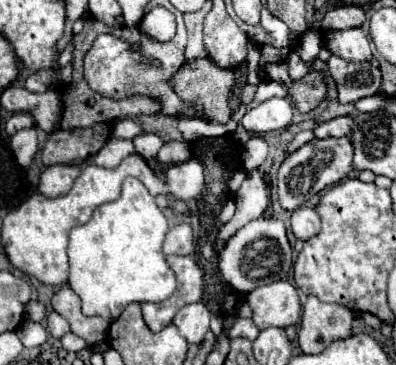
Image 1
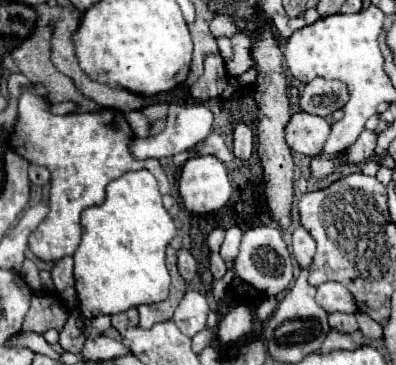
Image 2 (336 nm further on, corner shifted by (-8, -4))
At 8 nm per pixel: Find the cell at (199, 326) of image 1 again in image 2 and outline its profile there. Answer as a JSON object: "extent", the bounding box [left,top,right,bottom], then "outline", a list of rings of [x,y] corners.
{"extent":[172,291,208,337],"outline":[[[186,291],[184,299],[180,301],[180,305],[174,311],[172,321],[184,335],[194,337],[198,331],[202,331],[206,327],[206,315],[208,315],[206,297],[198,291]]]}

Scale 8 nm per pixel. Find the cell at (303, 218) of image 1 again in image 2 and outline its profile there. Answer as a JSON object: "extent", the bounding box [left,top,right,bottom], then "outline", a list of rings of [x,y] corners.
{"extent":[292,227,316,267],"outline":[[[298,227],[292,233],[292,253],[294,253],[296,261],[300,263],[300,267],[310,267],[312,265],[312,257],[316,253],[316,245],[314,245],[312,235],[304,227]]]}

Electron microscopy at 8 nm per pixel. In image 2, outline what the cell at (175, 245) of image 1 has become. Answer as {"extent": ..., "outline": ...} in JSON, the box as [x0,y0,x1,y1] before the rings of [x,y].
{"extent":[178,249,196,283],"outline":[[[186,249],[178,251],[178,271],[180,271],[180,275],[184,277],[186,283],[190,283],[192,277],[196,275],[196,261],[190,255],[190,251],[186,251]]]}

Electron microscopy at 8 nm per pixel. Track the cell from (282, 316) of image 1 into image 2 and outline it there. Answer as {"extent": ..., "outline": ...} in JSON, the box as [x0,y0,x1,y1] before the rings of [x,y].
{"extent":[316,281,356,313],"outline":[[[328,281],[318,287],[316,303],[322,305],[330,313],[334,313],[334,311],[354,313],[356,311],[356,303],[352,299],[352,293],[342,283],[336,283],[336,281]]]}

